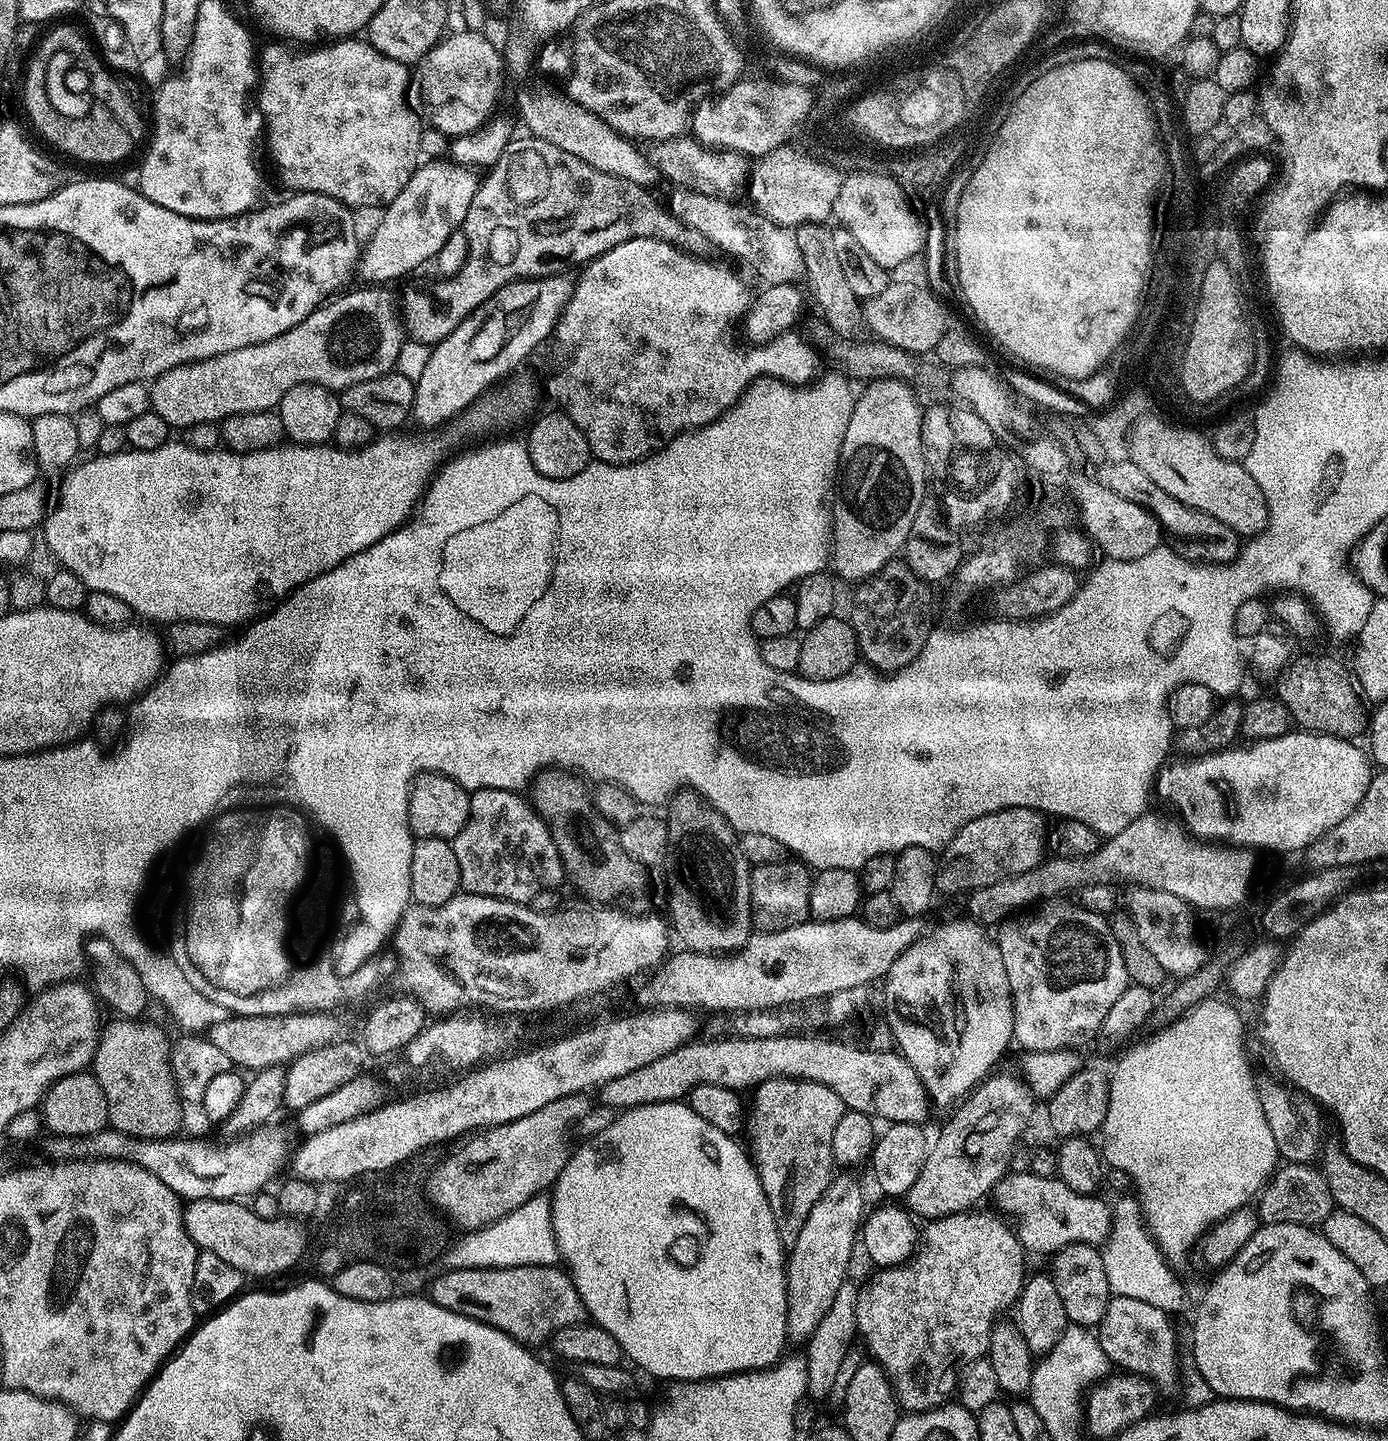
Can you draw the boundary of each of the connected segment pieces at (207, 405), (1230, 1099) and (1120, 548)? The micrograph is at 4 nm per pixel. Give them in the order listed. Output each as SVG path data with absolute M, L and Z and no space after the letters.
M360 287L364 288L357 292L348 290L329 299L306 318L302 318L298 326L286 330L286 334L278 334L278 338L166 370L151 381L148 389L151 411L166 418L169 429L183 430L196 423L222 422L234 414L273 411L282 402L286 390L294 390L294 386L299 384L317 384L323 388L343 390L393 371L398 354L406 343L406 328L401 313L400 316L396 313L396 304L387 287Z
M1209 998L1200 1004L1189 1008L1187 1012L1177 1015L1176 1020L1169 1028L1161 1030L1157 1036L1144 1040L1136 1045L1130 1052L1116 1064L1116 1069L1110 1072L1108 1081L1108 1109L1102 1129L1104 1144L1102 1143L1102 1156L1109 1165L1113 1164L1118 1171L1130 1176L1137 1188L1136 1197L1140 1203L1141 1212L1144 1215L1145 1224L1156 1240L1156 1244L1163 1250L1170 1264L1180 1266L1188 1256L1190 1248L1197 1245L1199 1239L1205 1235L1209 1228L1224 1217L1231 1216L1239 1208L1245 1207L1248 1200L1257 1195L1264 1185L1272 1179L1273 1172L1281 1163L1278 1146L1275 1145L1273 1131L1263 1113L1261 1093L1256 1092L1256 1084L1252 1081L1252 1072L1244 1061L1244 1048L1240 1034L1244 1030L1244 1024L1240 1016L1228 1004L1223 1004L1220 998Z
M1094 478L1088 480L1080 480L1071 485L1071 499L1076 499L1076 504L1080 507L1080 518L1078 520L1084 523L1083 531L1086 533L1088 540L1091 541L1097 549L1099 547L1104 551L1103 555L1110 560L1134 560L1146 558L1146 554L1150 554L1155 548L1161 547L1162 529L1160 523L1145 510L1142 506L1138 506L1134 502L1126 502L1126 498L1118 498L1118 494L1114 494L1114 490L1106 490L1106 486L1102 486Z

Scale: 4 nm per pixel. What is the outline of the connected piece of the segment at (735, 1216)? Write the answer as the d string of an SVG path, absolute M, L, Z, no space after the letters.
M678 1100L621 1111L616 1120L606 1126L606 1130L589 1135L587 1139L577 1152L575 1149L569 1155L550 1192L556 1245L572 1277L572 1285L582 1298L585 1313L601 1328L614 1334L620 1343L621 1353L627 1359L629 1356L641 1373L649 1372L660 1380L714 1380L717 1376L733 1376L736 1372L756 1372L760 1368L773 1367L781 1359L779 1356L784 1352L784 1344L789 1343L786 1252L780 1249L782 1241L774 1210L770 1210L770 1202L762 1190L760 1175L751 1155L745 1149L743 1152L733 1137L722 1134L722 1130L710 1126L710 1122L698 1118L687 1103Z

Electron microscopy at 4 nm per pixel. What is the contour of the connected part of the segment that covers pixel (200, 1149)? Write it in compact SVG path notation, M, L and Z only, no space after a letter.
M109 1126L104 1131L98 1134L90 1134L89 1136L52 1136L49 1139L48 1152L49 1157L63 1158L65 1161L73 1162L75 1160L90 1160L97 1159L110 1159L110 1160L130 1160L132 1163L142 1166L146 1170L150 1170L150 1174L154 1174L158 1178L162 1178L162 1182L166 1182L166 1186L170 1186L170 1190L174 1190L176 1195L180 1197L181 1201L187 1202L190 1200L240 1200L241 1198L251 1198L256 1195L257 1192L267 1189L268 1184L272 1180L272 1175L279 1170L280 1167L285 1167L286 1161L290 1156L290 1144L288 1148L288 1140L279 1132L278 1129L272 1128L276 1126L261 1126L259 1128L252 1129L251 1132L239 1137L229 1139L228 1144L199 1144L196 1140L180 1140L181 1138L165 1138L163 1140L140 1140L137 1136L127 1136L124 1132L118 1132L115 1128Z

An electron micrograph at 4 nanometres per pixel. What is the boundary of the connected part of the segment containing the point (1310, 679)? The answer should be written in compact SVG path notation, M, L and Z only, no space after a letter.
M1299 656L1289 663L1278 680L1278 698L1288 707L1295 723L1301 729L1320 732L1324 736L1356 738L1363 728L1365 731L1366 708L1364 712L1360 705L1361 693L1349 673L1347 676L1332 660L1323 660L1320 656Z

